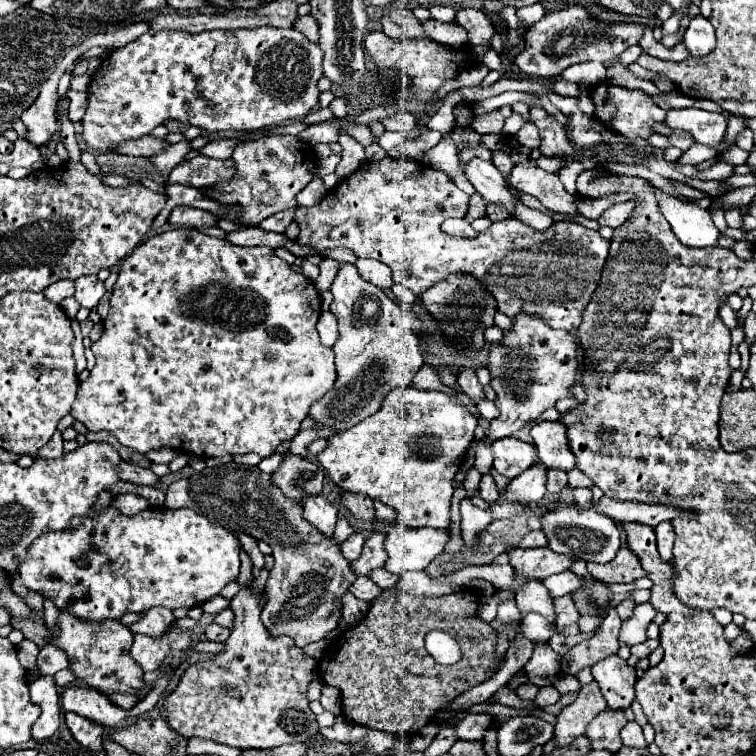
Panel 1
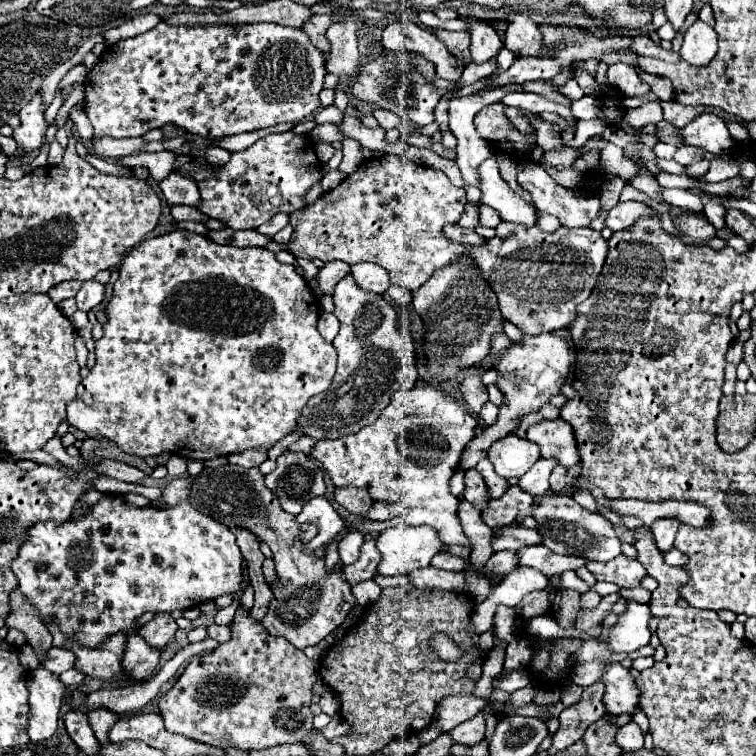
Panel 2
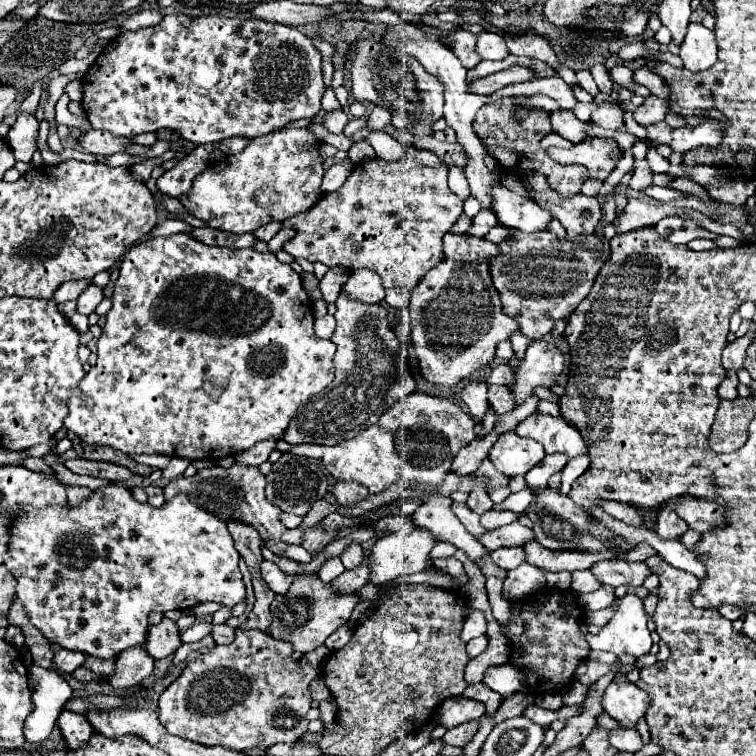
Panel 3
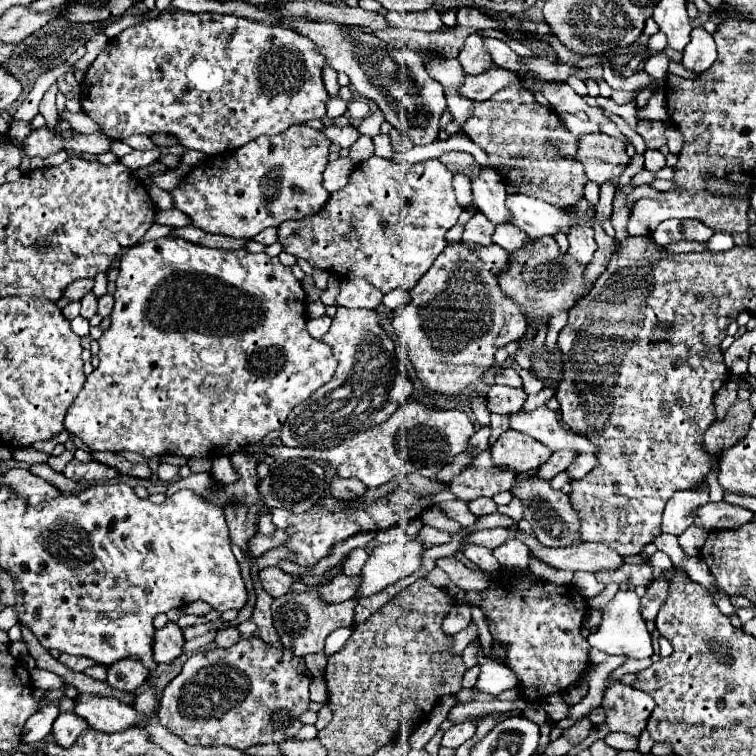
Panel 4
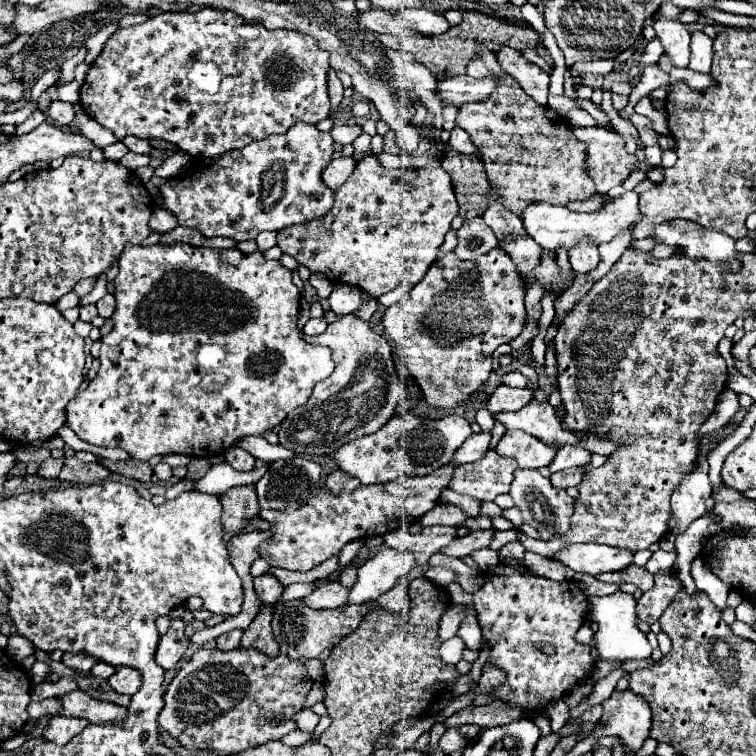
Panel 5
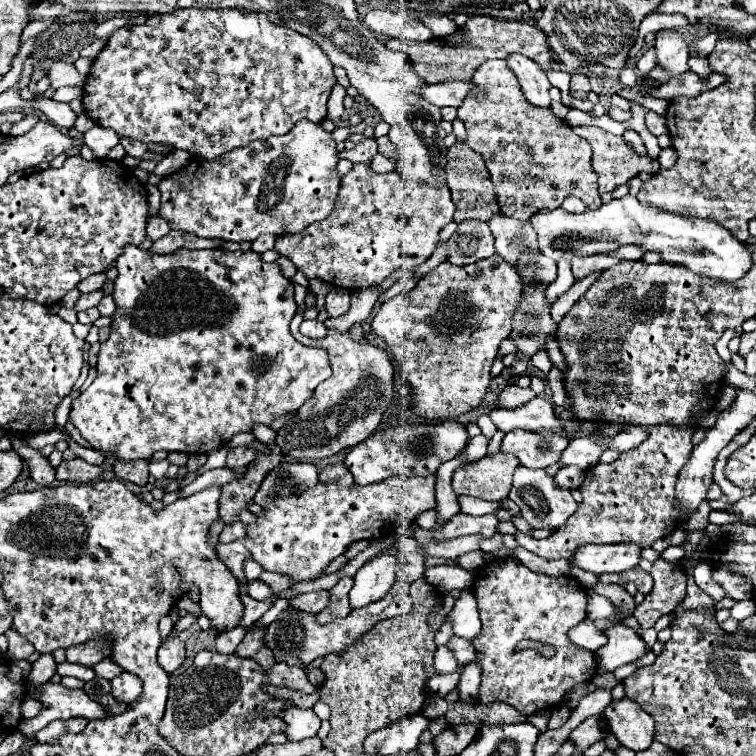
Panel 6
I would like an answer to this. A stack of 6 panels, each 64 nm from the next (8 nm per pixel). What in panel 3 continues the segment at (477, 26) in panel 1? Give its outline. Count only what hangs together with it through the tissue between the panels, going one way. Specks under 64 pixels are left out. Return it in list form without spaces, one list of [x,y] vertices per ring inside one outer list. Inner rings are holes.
[[[482,30],[480,34],[476,34],[476,54],[482,60],[502,60],[508,56],[508,48],[502,36],[498,36],[496,32],[488,32]]]

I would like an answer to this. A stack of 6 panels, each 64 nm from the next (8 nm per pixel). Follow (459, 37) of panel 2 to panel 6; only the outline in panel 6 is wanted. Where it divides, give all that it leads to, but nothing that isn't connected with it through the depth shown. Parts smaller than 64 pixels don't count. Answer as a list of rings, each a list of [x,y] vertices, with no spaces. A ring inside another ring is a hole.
[[[486,60],[484,66],[475,71],[472,82],[476,86],[476,92],[468,96],[458,108],[458,120],[462,120],[466,126],[466,144],[474,152],[482,154],[490,180],[494,184],[498,206],[506,216],[528,220],[536,210],[558,208],[568,196],[584,200],[590,210],[600,208],[602,200],[596,184],[596,174],[590,166],[592,150],[586,140],[576,136],[572,128],[558,116],[554,116],[550,108],[532,108],[532,104],[528,104],[524,97],[515,74],[504,60]]]

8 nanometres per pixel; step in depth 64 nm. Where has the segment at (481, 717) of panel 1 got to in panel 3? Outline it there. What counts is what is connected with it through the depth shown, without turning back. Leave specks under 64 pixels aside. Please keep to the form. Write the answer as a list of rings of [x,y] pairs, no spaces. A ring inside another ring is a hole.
[[[476,720],[464,722],[464,724],[460,724],[460,726],[452,728],[452,730],[446,730],[444,742],[452,744],[452,746],[464,746],[464,744],[468,744],[474,738],[474,734],[478,732],[478,728],[480,728],[480,724]]]

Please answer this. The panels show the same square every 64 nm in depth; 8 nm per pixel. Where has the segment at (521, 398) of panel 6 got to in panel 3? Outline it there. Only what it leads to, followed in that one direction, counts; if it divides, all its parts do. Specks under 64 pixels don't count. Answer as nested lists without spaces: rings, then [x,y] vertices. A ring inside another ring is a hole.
[[[488,386],[488,400],[490,400],[490,406],[492,406],[498,414],[510,412],[510,410],[514,408],[512,392],[510,392],[506,386]]]

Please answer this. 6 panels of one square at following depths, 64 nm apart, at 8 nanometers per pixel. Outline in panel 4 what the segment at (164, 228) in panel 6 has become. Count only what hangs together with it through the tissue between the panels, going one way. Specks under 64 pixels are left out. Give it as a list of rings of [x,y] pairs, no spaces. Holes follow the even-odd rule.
[[[172,208],[172,210],[158,210],[158,212],[156,212],[156,222],[158,222],[158,224],[166,224],[166,226],[174,226],[174,228],[192,224],[192,220],[190,220],[184,212],[180,212],[178,208]]]

